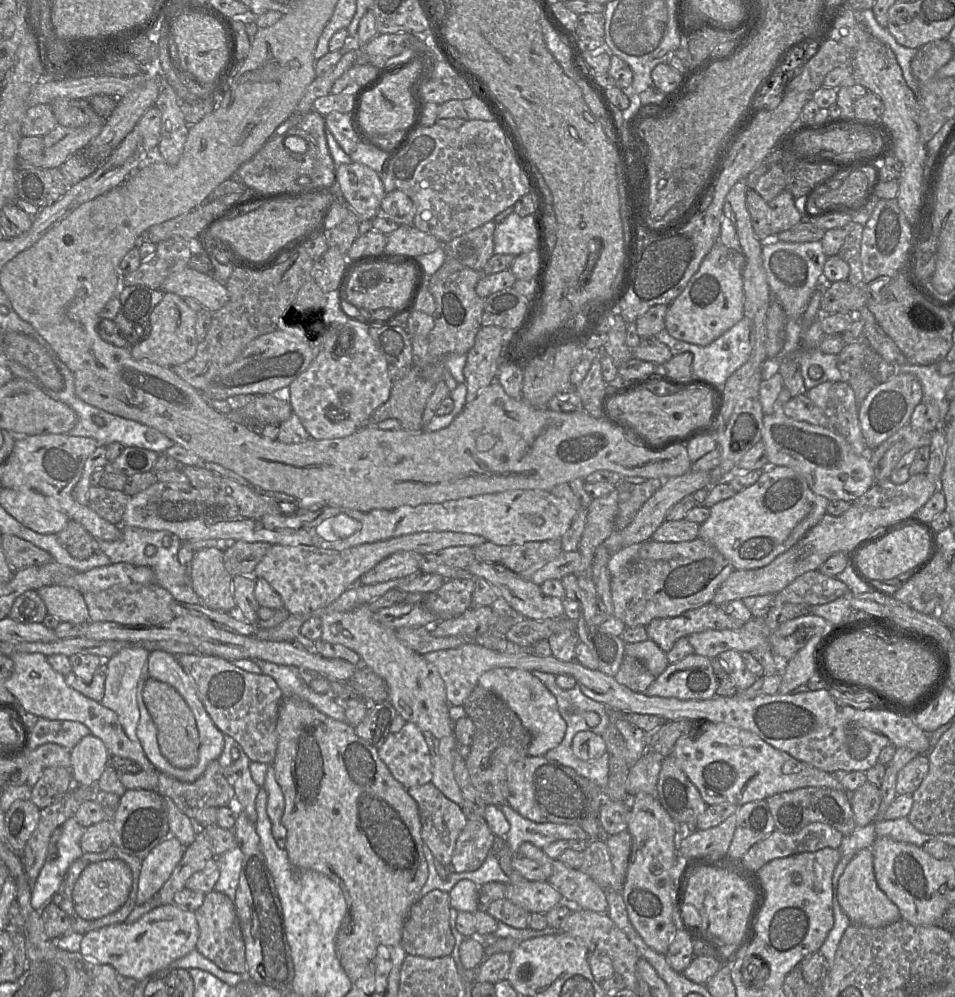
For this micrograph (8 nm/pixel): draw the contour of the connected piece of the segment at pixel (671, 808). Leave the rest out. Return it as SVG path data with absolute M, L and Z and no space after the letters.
M672 755L663 759L657 783L657 798L678 824L680 831L686 833L696 829L698 817L708 807Z

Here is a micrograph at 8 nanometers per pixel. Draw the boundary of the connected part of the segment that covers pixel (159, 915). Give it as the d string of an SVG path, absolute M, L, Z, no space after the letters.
M172 903L155 906L131 924L122 922L85 933L79 952L87 960L110 965L118 973L141 981L196 949L198 937L199 926L194 913Z

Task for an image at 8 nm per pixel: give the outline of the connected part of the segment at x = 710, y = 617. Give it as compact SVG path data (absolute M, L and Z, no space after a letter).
M711 602L675 617L655 618L645 627L649 639L667 653L681 637L705 630L737 630L744 623Z

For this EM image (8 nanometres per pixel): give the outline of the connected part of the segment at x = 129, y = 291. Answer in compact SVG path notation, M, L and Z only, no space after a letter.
M125 286L119 293L120 310L114 322L131 347L144 340L150 333L150 315L163 299L161 289L145 286Z

